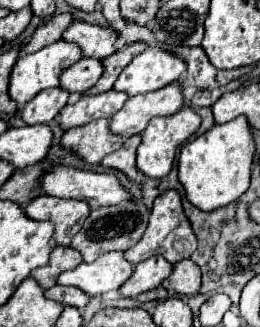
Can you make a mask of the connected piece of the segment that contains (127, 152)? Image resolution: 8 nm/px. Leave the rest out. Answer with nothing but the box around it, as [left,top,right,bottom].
[101,135,141,181]

